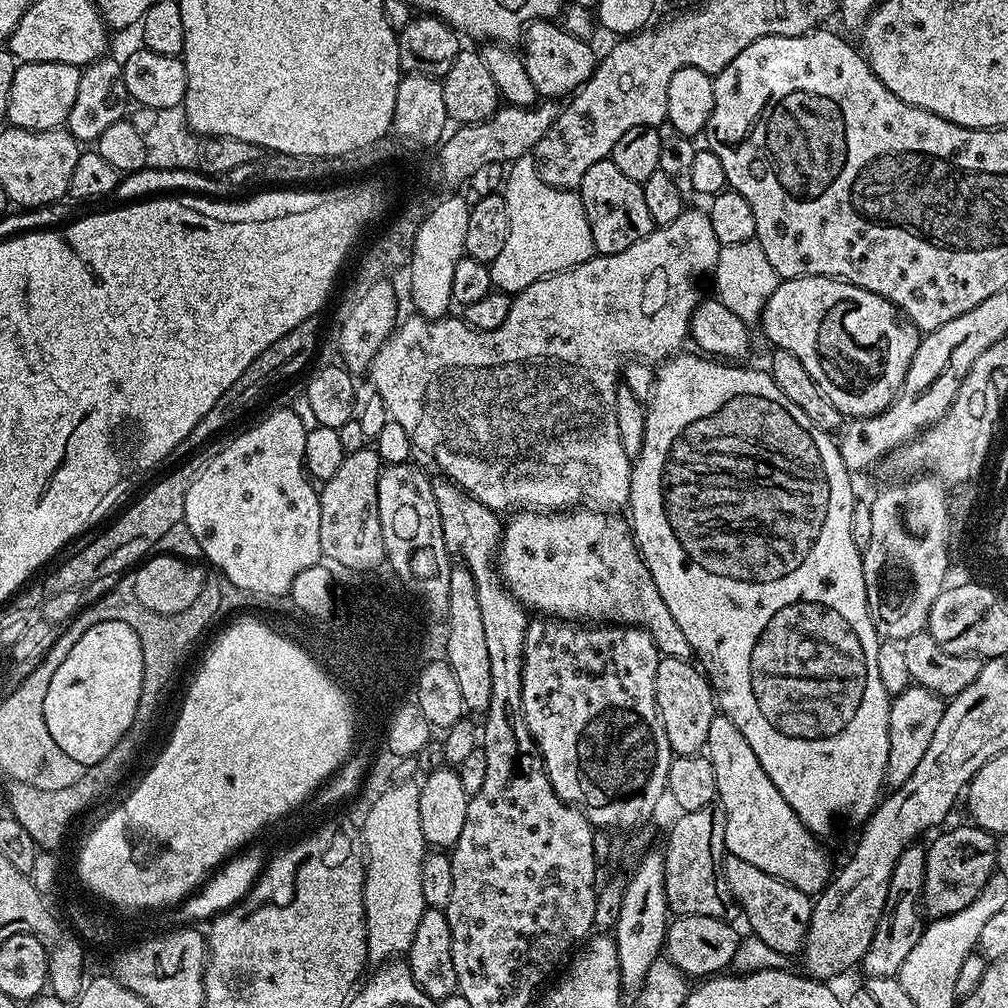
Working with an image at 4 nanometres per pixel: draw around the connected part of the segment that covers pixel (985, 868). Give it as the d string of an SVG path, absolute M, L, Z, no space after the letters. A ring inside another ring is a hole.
M975 826L952 828L944 832L924 853L924 889L922 908L929 917L937 918L965 910L997 871L997 837Z

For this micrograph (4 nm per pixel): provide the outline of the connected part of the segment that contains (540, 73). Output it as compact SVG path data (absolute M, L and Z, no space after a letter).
M552 20L532 21L524 30L523 44L522 57L526 73L530 76L540 98L571 97L592 77L592 72L598 63L598 52L596 56L589 41L574 38L574 34L570 34Z

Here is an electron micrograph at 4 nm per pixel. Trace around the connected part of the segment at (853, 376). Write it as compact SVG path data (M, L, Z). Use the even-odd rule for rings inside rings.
M829 276L780 280L759 323L772 346L790 350L806 366L844 418L877 416L893 404L922 339L907 316L886 298Z

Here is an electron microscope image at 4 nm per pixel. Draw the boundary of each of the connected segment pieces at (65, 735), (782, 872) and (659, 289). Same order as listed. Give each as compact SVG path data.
M125 622L90 626L66 654L46 690L44 717L50 738L79 764L100 764L134 722L142 689L142 646Z
M718 714L710 722L706 755L714 766L718 806L724 811L725 849L798 890L823 892L834 875L831 854L820 845L821 837L815 836L794 814L790 802L778 794L778 786L766 778L766 770L750 750L750 742L742 738L742 730L728 716Z
M689 207L682 214L678 214L678 218L674 218L674 222L669 224L662 224L653 227L650 235L646 238L642 238L638 242L634 242L634 246L626 246L626 250L622 250L618 254L610 254L609 256L602 256L599 254L593 254L589 260L582 262L578 266L573 268L567 268L561 272L555 272L550 274L546 278L542 278L538 282L534 282L530 286L526 286L526 290L515 293L512 296L512 305L510 306L510 314L506 317L506 322L502 322L502 326L498 326L498 330L478 330L472 328L462 318L454 318L455 315L449 314L447 316L441 316L438 320L427 320L425 316L419 314L412 314L412 317L401 319L397 323L396 331L392 333L386 343L382 346L382 350L378 350L378 354L374 354L374 362L370 369L370 377L372 376L372 384L376 387L376 392L380 395L380 400L384 403L384 408L389 413L387 414L391 420L398 422L398 426L402 426L402 430L406 430L406 434L410 438L413 449L417 453L420 452L424 456L429 456L430 459L436 463L436 468L441 477L447 478L452 483L457 484L462 491L473 496L478 502L482 502L487 508L491 508L493 512L497 514L504 514L507 508L511 510L535 510L538 512L558 512L561 510L571 510L577 506L581 508L594 508L597 510L620 510L628 503L628 495L630 494L630 478L632 477L632 464L626 462L626 464L620 464L620 420L616 417L616 384L621 383L622 380L622 365L629 358L635 358L638 360L647 360L649 362L663 362L668 359L669 356L675 356L681 351L680 348L689 339L688 327L690 326L690 318L694 314L697 304L702 299L702 293L700 293L700 279L704 275L715 273L716 263L718 262L718 254L721 250L721 245L718 242L718 238L714 238L714 226L710 226L710 218L707 211L701 210L700 212L696 208Z

